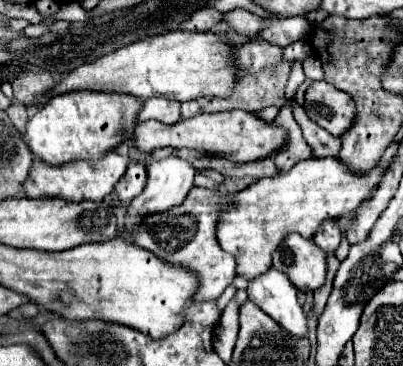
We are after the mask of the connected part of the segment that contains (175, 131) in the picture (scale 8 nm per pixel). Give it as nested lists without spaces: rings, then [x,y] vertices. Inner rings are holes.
[[[223,111],[223,113],[201,113],[191,119],[183,119],[175,125],[165,125],[159,121],[137,123],[135,137],[137,147],[141,151],[153,151],[157,147],[187,147],[195,151],[203,151],[207,155],[225,155],[233,157],[233,161],[247,163],[253,159],[265,159],[265,155],[273,155],[287,145],[287,131],[283,127],[271,125],[263,121],[257,113],[249,111]]]

